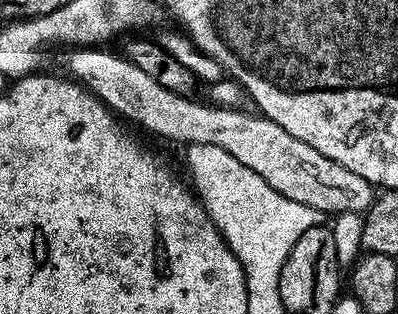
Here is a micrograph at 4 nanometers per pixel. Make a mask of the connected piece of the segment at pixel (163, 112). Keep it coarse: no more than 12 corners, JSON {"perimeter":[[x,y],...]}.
{"perimeter":[[68,50],[66,74],[116,116],[220,146],[334,217],[377,191],[262,113],[194,103],[122,54]]}

